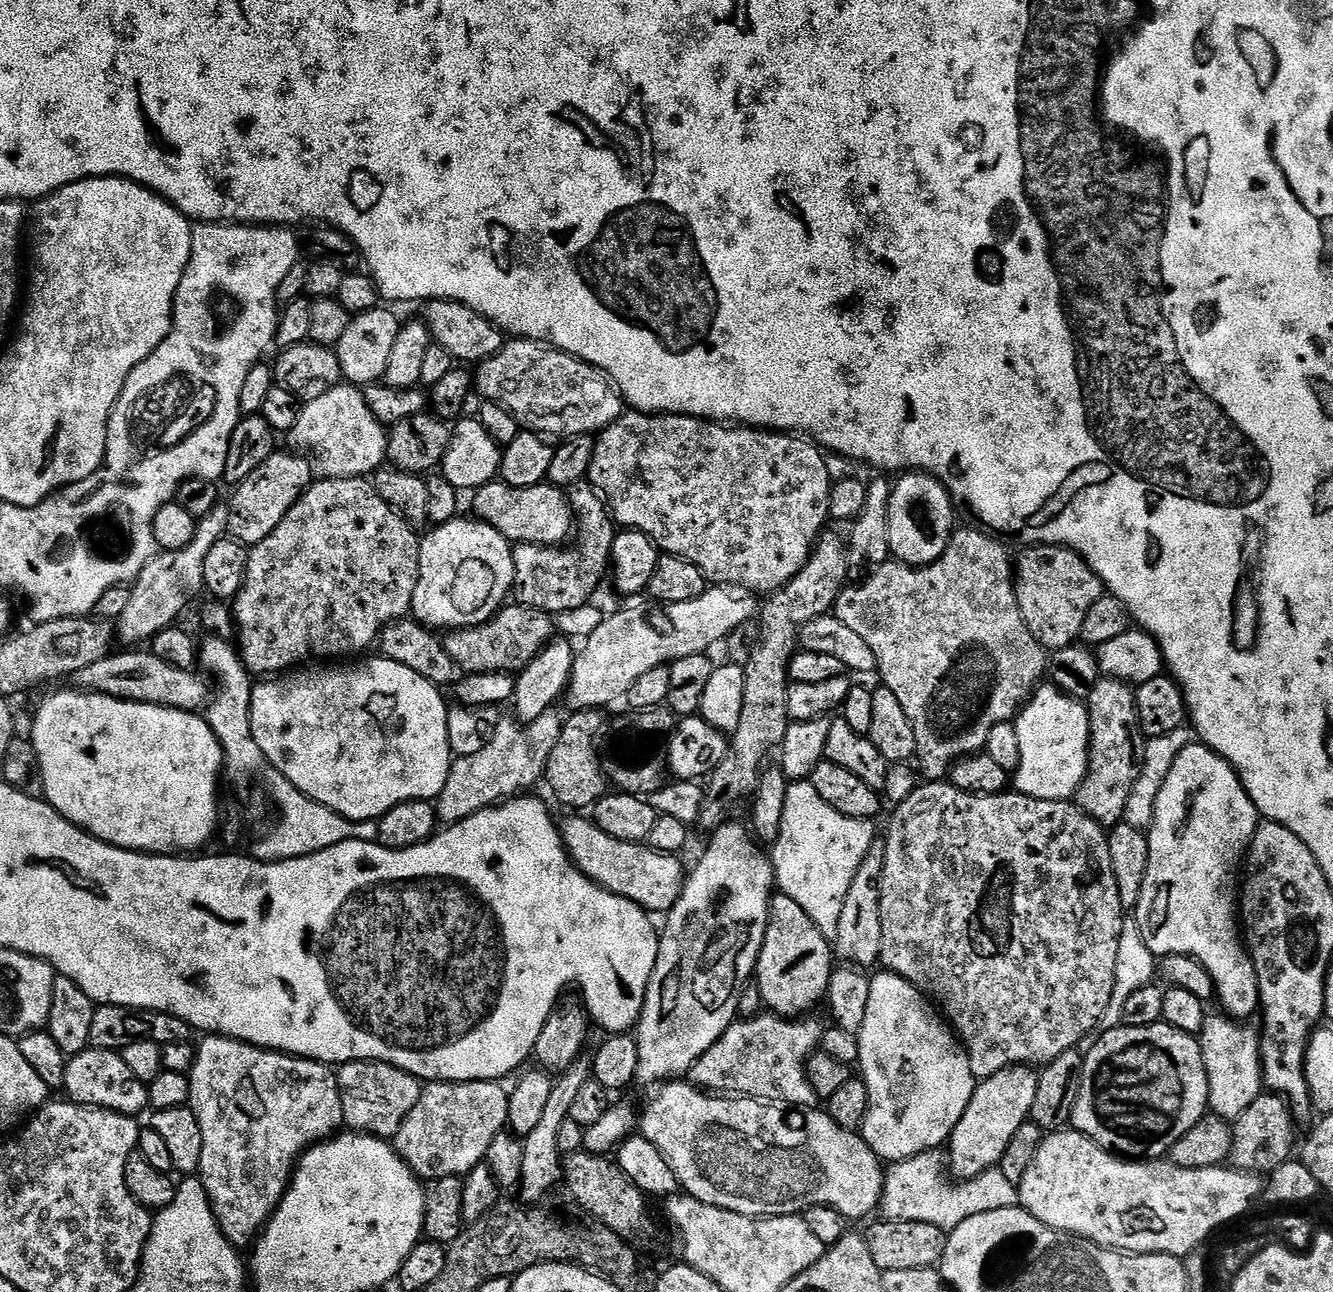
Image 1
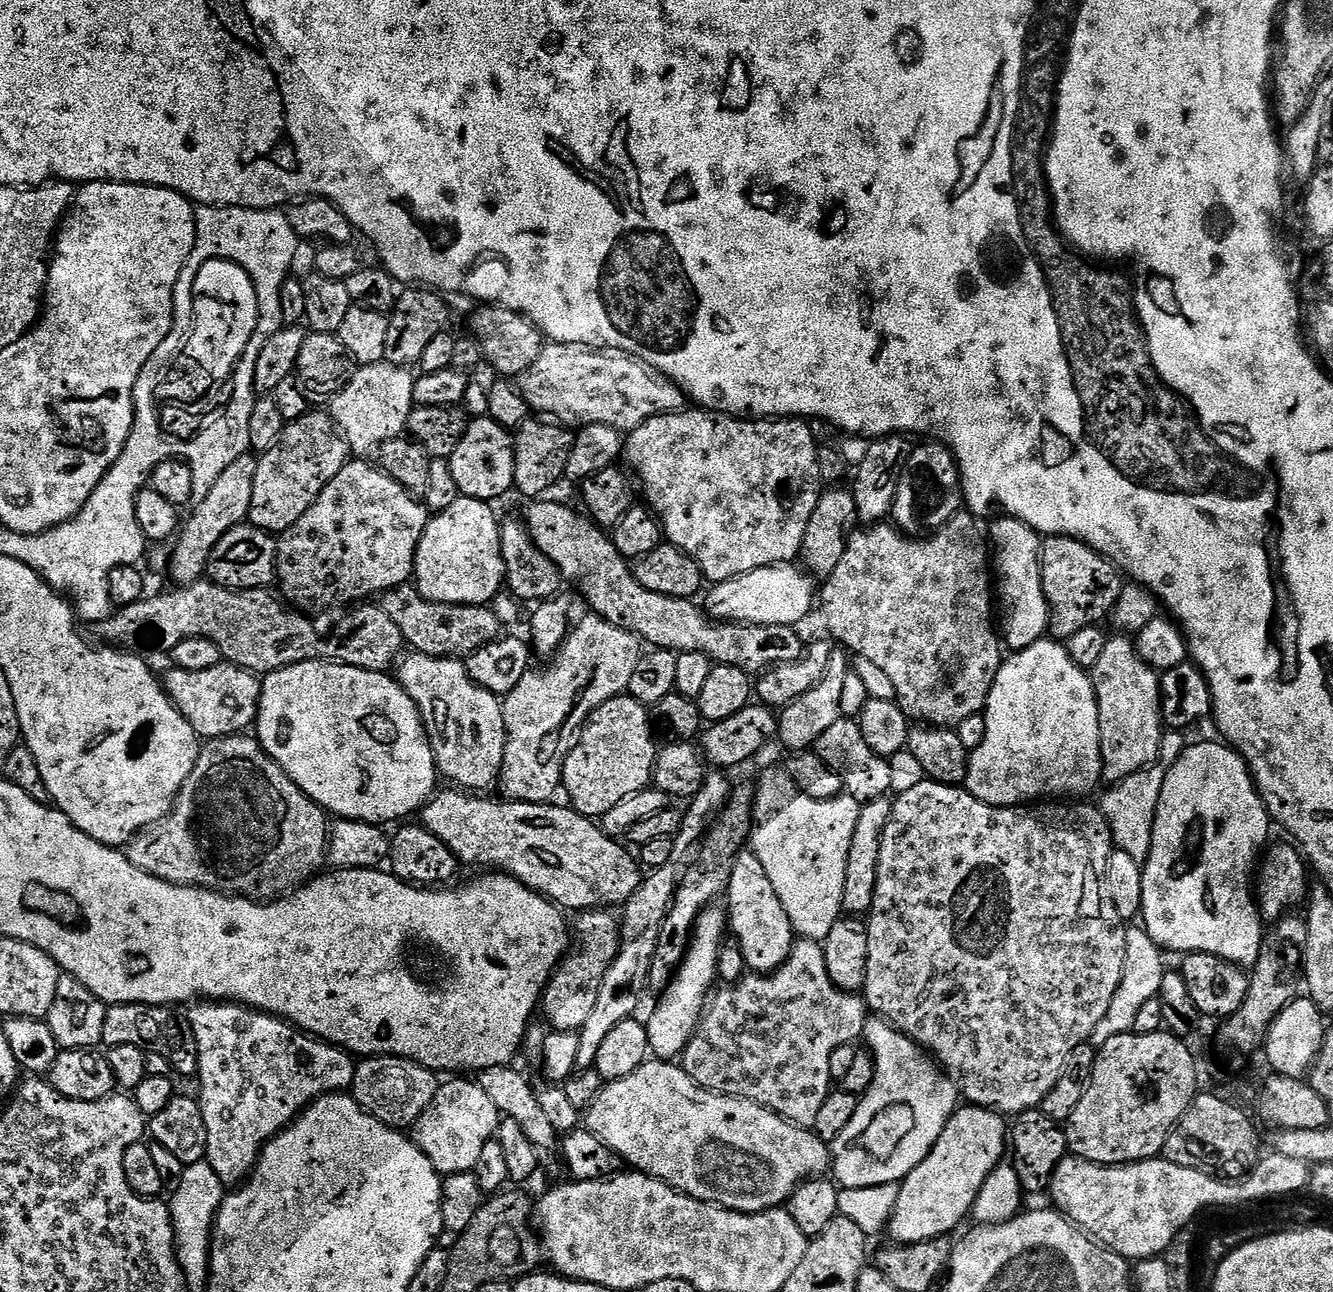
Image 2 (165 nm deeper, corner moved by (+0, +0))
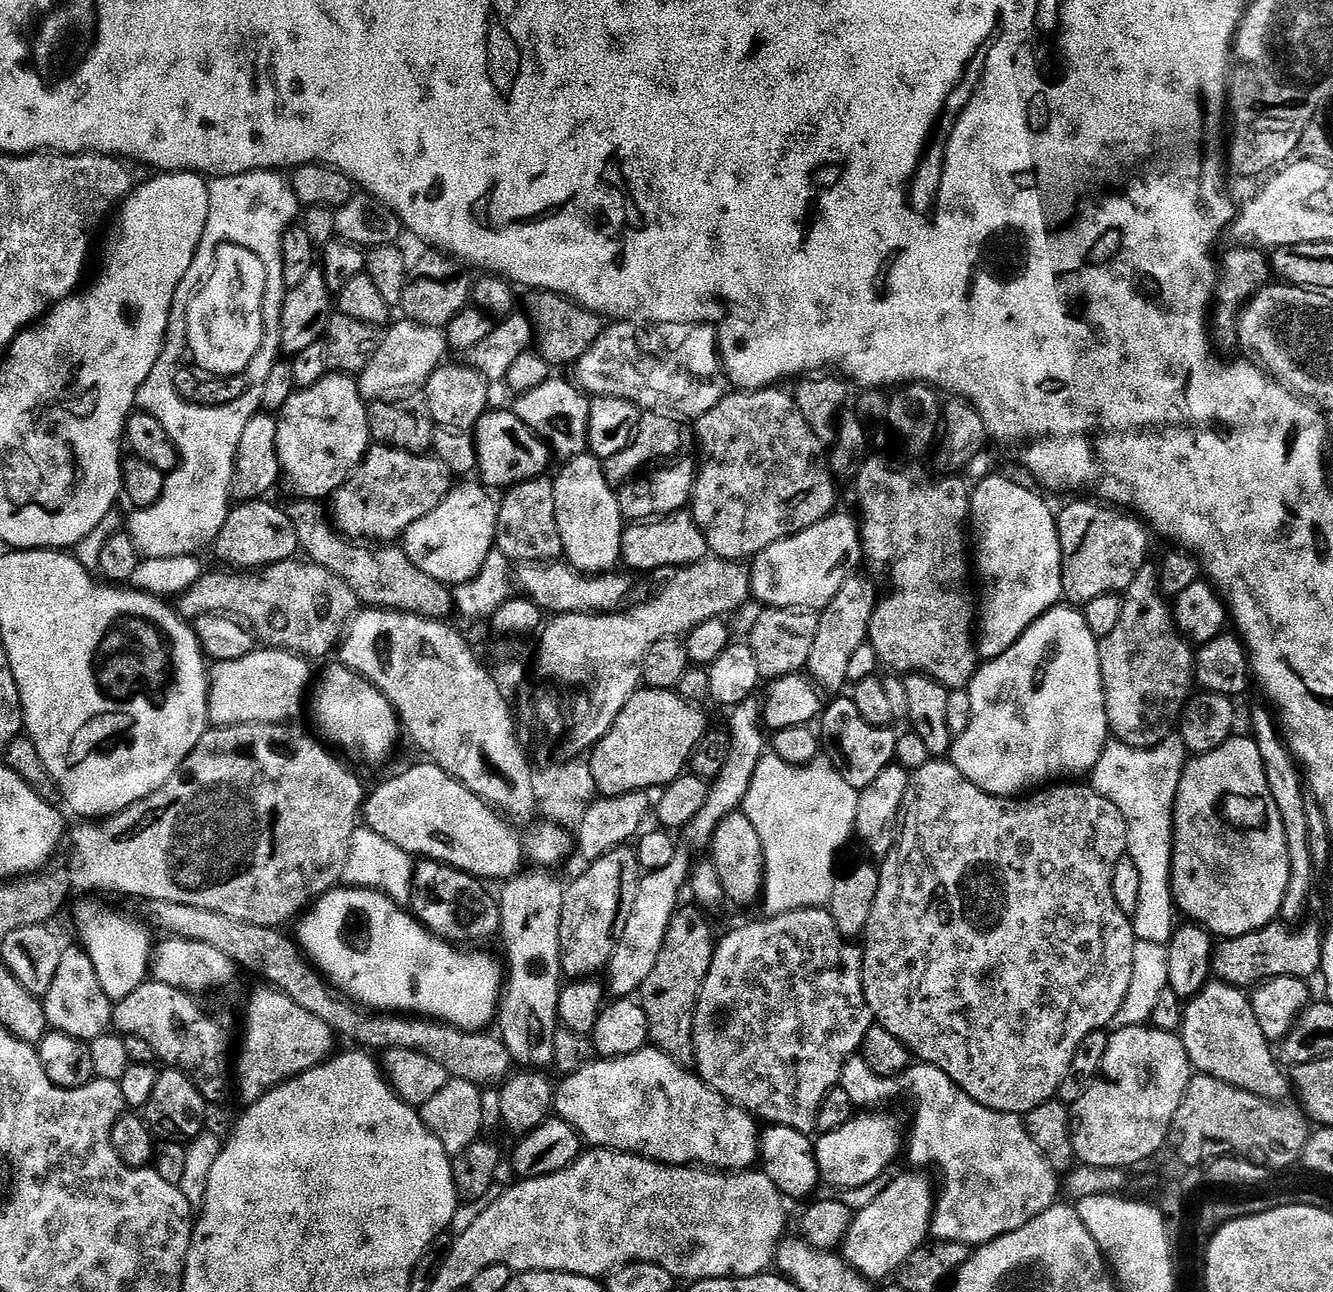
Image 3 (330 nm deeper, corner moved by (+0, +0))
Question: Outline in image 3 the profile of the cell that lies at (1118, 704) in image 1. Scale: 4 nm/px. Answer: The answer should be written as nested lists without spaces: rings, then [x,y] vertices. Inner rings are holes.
[[[1152,562],[1138,570],[1138,578],[1122,593],[1122,618],[1113,632],[1100,640],[1100,665],[1104,679],[1106,714],[1111,735],[1131,748],[1157,748],[1167,736],[1173,735],[1185,705],[1194,692],[1196,657],[1194,648],[1176,631],[1177,619],[1169,601],[1162,595],[1162,576]]]

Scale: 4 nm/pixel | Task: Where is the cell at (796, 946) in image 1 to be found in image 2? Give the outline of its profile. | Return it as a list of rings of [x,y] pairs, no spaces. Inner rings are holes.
[[[745,850],[736,856],[726,889],[727,896],[732,902],[731,915],[740,916],[740,948],[754,967],[751,969],[768,972],[779,968],[792,952],[792,916],[758,853]]]

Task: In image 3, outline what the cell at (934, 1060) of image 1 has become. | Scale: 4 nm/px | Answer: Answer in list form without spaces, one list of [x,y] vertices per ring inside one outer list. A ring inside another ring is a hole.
[[[853,1115],[846,1126],[837,1132],[825,1132],[815,1141],[817,1165],[820,1167],[820,1179],[832,1188],[864,1188],[872,1184],[892,1163],[896,1155],[902,1152],[900,1128],[892,1116]]]

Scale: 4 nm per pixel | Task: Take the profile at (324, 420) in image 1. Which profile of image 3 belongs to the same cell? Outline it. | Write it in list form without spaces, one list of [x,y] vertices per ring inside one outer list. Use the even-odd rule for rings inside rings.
[[[402,320],[402,323],[389,327],[383,344],[367,364],[367,368],[359,374],[359,392],[367,403],[374,404],[385,401],[386,396],[404,388],[425,385],[443,363],[445,352],[448,352],[448,345],[441,329]]]

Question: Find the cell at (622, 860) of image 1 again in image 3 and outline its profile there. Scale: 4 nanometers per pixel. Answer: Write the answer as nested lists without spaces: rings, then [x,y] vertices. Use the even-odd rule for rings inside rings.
[[[431,762],[423,763],[398,773],[393,780],[378,785],[373,792],[371,789],[362,809],[363,823],[370,831],[380,834],[387,842],[392,842],[394,846],[408,852],[411,857],[449,864],[452,868],[462,870],[484,882],[487,880],[507,882],[521,874],[524,868],[522,866],[527,860],[537,869],[556,870],[571,852],[573,854],[574,836],[567,827],[557,823],[536,822],[525,827],[523,829],[525,832],[519,832],[521,829],[514,826],[511,819],[505,818],[485,800],[479,800],[472,791],[462,786],[462,782],[455,780],[446,770]]]

